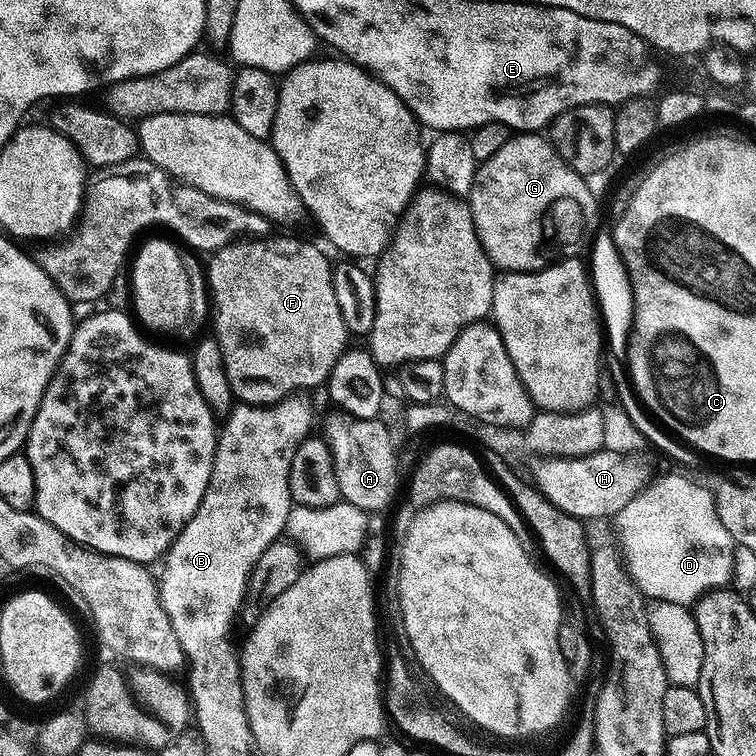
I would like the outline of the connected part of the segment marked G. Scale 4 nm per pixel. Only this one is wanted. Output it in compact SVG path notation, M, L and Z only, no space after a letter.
M540 134L512 135L502 150L477 167L472 190L466 197L484 253L504 272L536 272L557 260L579 257L598 228L596 196L588 185L591 183L556 153L551 139L542 137Z

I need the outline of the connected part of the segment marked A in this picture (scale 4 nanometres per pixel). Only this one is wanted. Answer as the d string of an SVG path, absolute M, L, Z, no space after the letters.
M332 410L328 421L324 424L323 439L327 440L328 448L334 458L334 470L338 478L340 495L346 503L360 507L367 514L380 514L384 507L396 496L396 483L399 482L401 473L398 471L398 448L392 445L392 436L383 424L383 419L363 420L341 410Z

